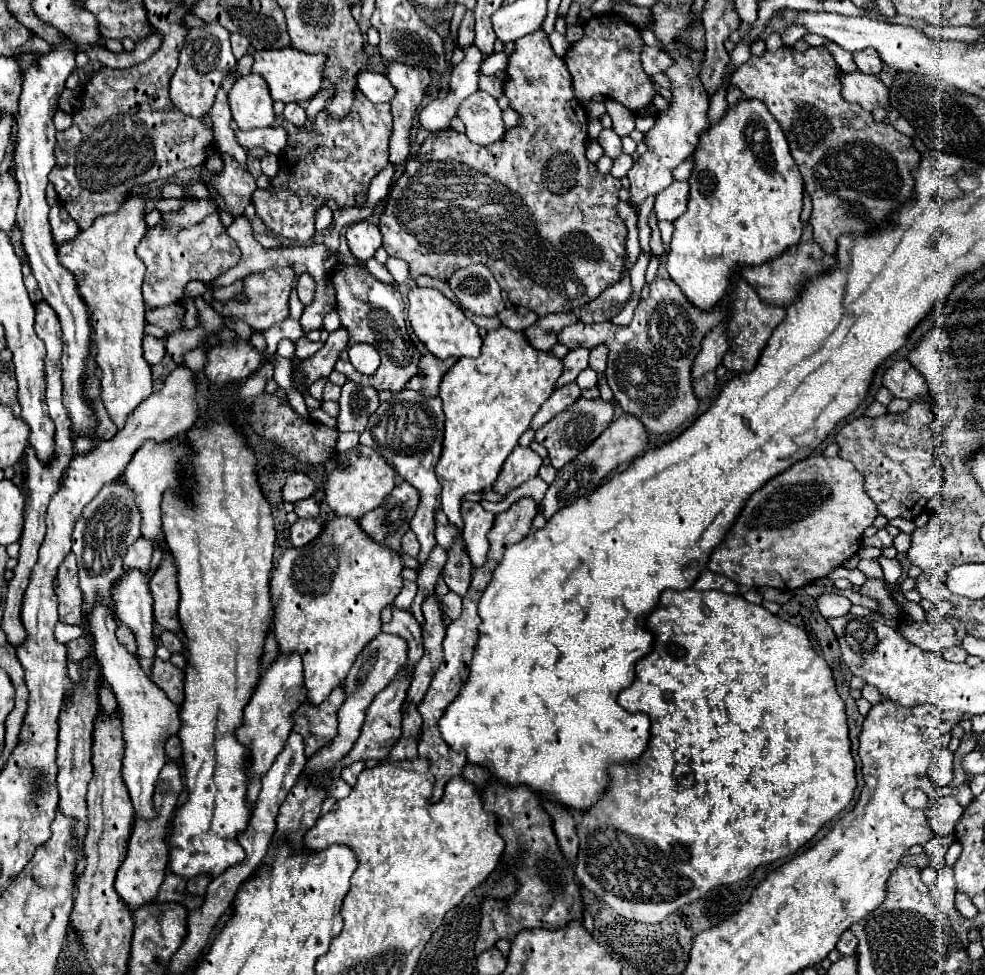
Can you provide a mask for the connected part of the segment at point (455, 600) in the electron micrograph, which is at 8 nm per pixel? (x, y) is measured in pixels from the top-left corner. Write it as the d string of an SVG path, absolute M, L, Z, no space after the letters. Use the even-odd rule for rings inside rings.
M448 592L442 598L442 610L450 620L456 620L460 616L460 610L462 610L462 598L456 596L454 592Z

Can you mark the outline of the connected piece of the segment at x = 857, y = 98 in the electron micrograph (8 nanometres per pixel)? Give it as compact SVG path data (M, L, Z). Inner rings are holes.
M860 70L842 72L842 96L848 102L856 102L866 110L872 110L874 104L882 104L884 108L890 106L888 88L880 82L878 76L866 76Z

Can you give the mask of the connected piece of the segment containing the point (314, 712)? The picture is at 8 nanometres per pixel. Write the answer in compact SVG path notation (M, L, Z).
M338 686L322 704L314 706L304 702L294 714L294 732L304 736L308 758L320 752L320 748L328 746L338 736L338 710L344 700L344 686Z

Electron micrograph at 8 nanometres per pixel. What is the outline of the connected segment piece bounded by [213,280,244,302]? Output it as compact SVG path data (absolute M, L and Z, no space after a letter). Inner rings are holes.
M238 280L230 286L216 288L213 291L213 298L217 301L225 302L229 299L232 299L235 294L238 294L243 290L244 290L243 282L242 280Z

